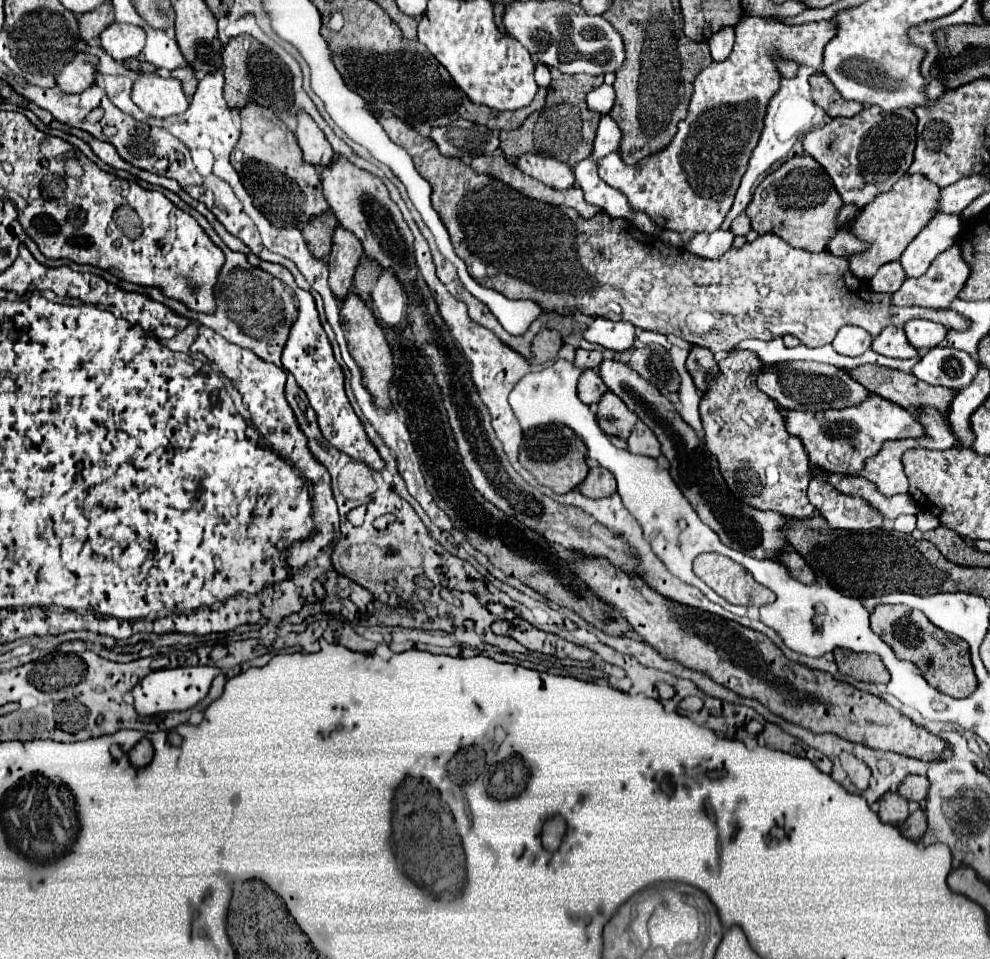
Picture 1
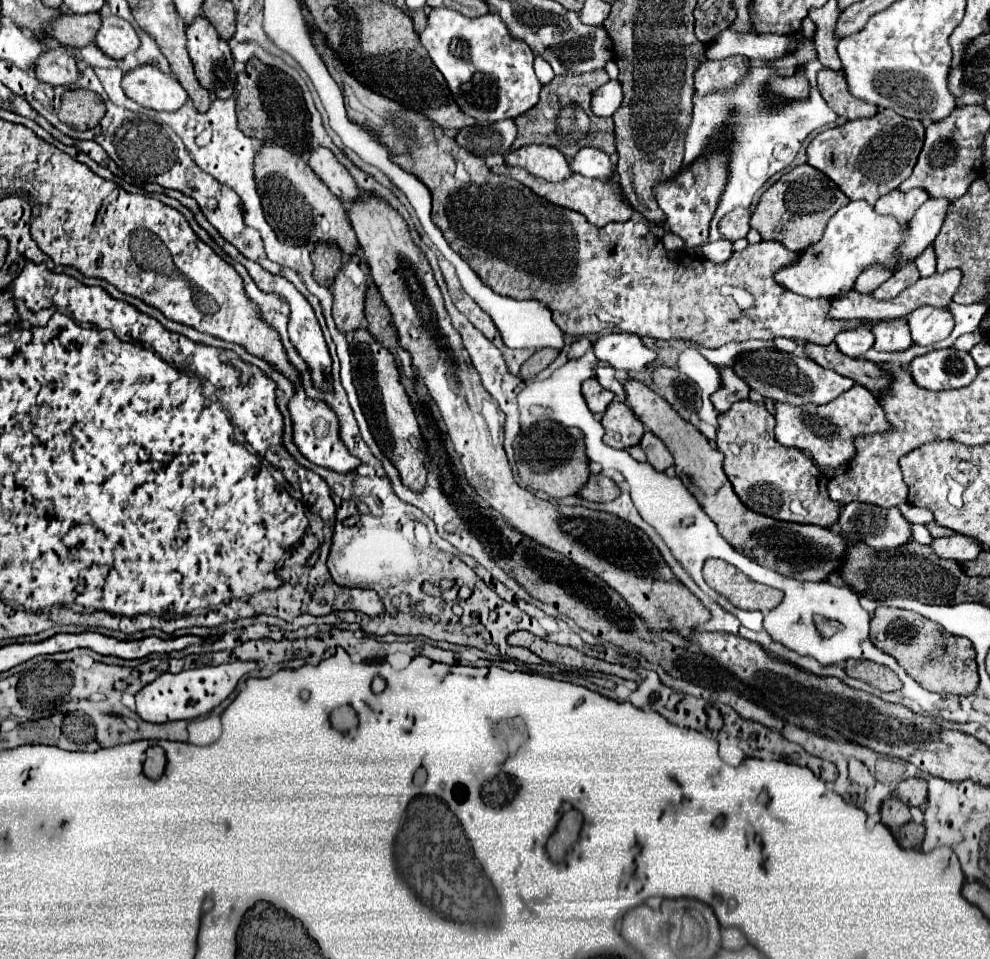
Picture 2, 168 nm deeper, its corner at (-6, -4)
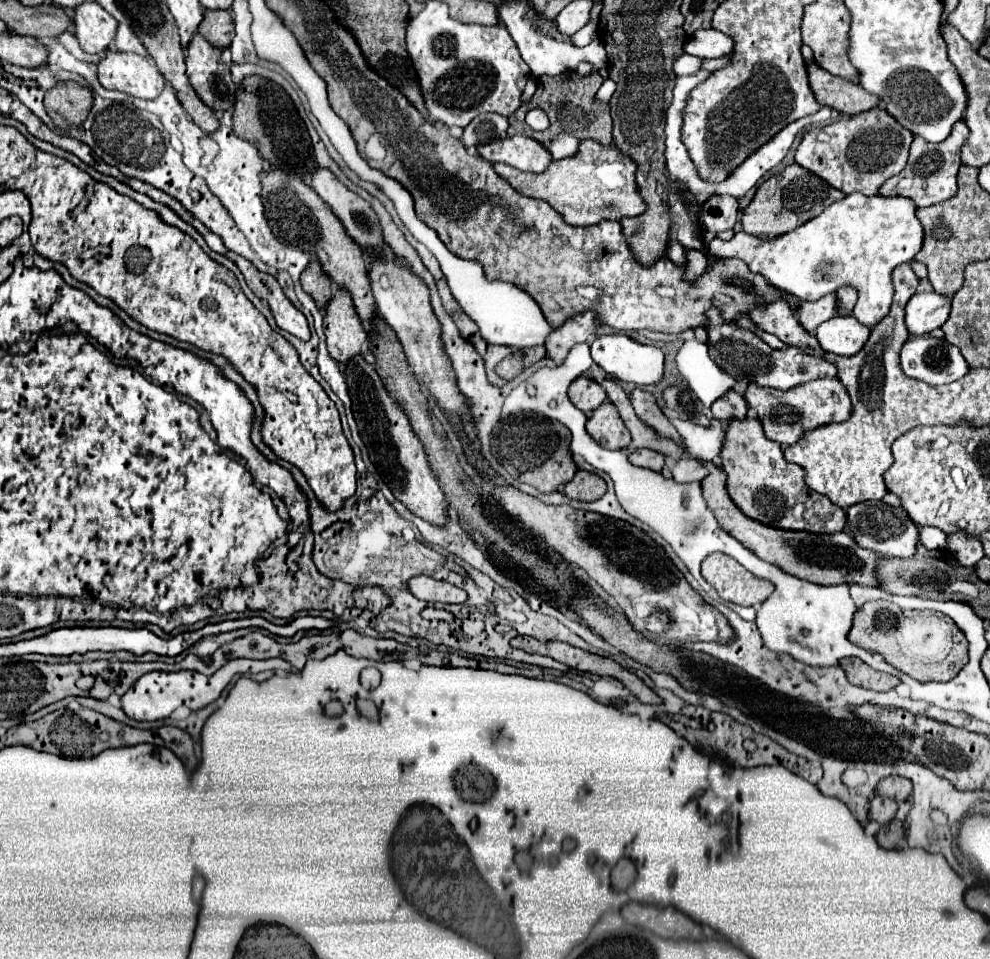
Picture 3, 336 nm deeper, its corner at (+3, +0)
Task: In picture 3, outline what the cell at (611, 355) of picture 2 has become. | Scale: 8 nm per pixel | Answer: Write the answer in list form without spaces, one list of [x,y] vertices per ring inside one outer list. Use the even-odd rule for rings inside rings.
[[[621,333],[599,335],[591,343],[591,357],[603,371],[607,371],[607,375],[613,375],[621,381],[649,385],[649,383],[657,383],[663,377],[663,351],[659,347],[653,347],[653,345],[637,343]]]

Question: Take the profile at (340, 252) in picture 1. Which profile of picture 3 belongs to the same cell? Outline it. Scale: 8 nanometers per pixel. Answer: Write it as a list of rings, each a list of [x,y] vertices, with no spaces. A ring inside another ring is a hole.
[[[337,289],[325,307],[323,329],[327,337],[327,349],[335,361],[347,361],[361,351],[367,333],[355,311],[347,289]]]

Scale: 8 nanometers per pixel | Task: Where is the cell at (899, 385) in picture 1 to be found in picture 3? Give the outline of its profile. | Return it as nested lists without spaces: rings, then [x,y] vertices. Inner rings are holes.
[[[775,301],[771,305],[765,305],[765,309],[755,309],[751,319],[757,327],[761,327],[767,333],[773,333],[785,345],[799,347],[801,351],[813,357],[827,357],[815,335],[811,335],[799,325],[793,309],[785,301]]]

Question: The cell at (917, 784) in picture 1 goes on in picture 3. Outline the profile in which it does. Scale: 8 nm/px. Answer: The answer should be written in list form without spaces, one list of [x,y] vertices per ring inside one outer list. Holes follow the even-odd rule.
[[[885,777],[877,785],[877,793],[883,797],[891,797],[895,801],[905,801],[909,799],[913,791],[913,783],[905,777]]]

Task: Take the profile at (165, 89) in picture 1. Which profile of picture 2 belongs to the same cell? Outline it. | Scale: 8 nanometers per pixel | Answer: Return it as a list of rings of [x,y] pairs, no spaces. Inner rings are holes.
[[[140,65],[124,73],[122,89],[126,97],[154,111],[176,111],[188,99],[176,77],[162,73],[152,65]]]

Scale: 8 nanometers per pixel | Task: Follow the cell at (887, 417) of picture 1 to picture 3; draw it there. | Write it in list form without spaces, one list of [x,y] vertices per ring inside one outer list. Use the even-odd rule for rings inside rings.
[[[839,379],[811,381],[807,385],[799,385],[799,389],[791,389],[787,393],[749,385],[745,391],[745,399],[757,411],[757,415],[763,423],[763,429],[765,429],[765,437],[771,441],[777,441],[785,447],[795,445],[807,431],[813,431],[813,429],[829,425],[829,423],[847,421],[853,413],[849,393]]]

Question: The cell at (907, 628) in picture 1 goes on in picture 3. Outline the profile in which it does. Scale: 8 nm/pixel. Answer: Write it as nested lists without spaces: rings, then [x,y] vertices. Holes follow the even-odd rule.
[[[889,601],[865,603],[855,613],[849,641],[867,651],[881,653],[895,669],[921,683],[951,681],[963,667],[967,653],[965,635],[947,615],[937,611],[909,611]]]

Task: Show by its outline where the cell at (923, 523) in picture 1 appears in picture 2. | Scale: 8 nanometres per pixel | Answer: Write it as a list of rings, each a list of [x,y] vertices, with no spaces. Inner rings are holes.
[[[904,503],[904,505],[900,505],[898,509],[902,511],[902,515],[904,515],[910,523],[922,523],[922,525],[926,525],[926,523],[934,521],[932,513],[930,513],[928,509],[924,509],[924,507],[916,507],[916,505],[912,505],[912,503]]]

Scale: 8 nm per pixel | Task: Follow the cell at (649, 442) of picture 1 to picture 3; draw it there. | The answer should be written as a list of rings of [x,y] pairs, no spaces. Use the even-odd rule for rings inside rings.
[[[637,449],[629,455],[629,461],[637,467],[645,467],[645,469],[651,469],[651,471],[661,471],[663,467],[663,453],[659,451],[653,451],[653,449]]]

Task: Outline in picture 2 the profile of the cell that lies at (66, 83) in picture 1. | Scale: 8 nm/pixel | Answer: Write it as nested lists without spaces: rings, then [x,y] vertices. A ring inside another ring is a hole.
[[[64,47],[44,51],[34,65],[34,73],[40,81],[48,81],[52,87],[70,85],[80,77],[76,59],[68,55]]]

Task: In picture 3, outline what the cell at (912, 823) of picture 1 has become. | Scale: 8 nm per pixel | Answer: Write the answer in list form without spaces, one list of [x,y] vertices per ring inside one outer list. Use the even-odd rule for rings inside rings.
[[[897,819],[891,823],[883,825],[877,833],[877,841],[885,849],[905,849],[907,847],[907,837],[905,837],[905,825]]]

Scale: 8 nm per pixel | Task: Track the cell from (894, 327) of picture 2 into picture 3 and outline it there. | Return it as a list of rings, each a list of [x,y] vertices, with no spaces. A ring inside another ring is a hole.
[[[851,193],[779,239],[765,243],[741,231],[735,233],[731,241],[721,241],[719,237],[707,241],[705,253],[717,259],[743,259],[753,273],[763,275],[771,285],[793,293],[803,301],[817,301],[843,285],[851,285],[859,291],[853,315],[859,323],[873,329],[891,309],[891,271],[897,265],[911,261],[921,249],[923,225],[915,213],[917,207],[907,197],[865,197],[861,193]]]

